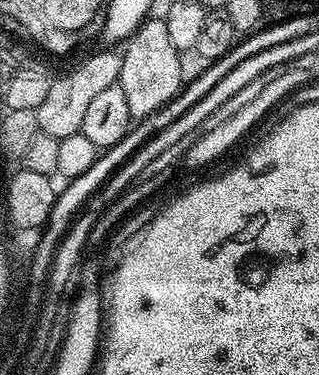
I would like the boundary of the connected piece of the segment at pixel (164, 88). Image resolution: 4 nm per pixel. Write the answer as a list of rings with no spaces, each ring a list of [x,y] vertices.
[[[149,17],[124,44],[125,51],[121,56],[120,87],[123,97],[127,99],[127,109],[133,121],[146,119],[155,113],[164,103],[170,103],[176,98],[183,87],[181,81],[182,56],[171,45],[171,37],[167,34],[167,25],[164,18]]]

